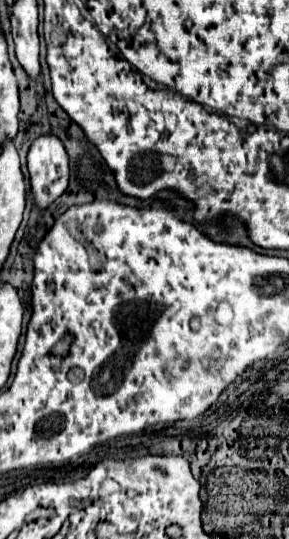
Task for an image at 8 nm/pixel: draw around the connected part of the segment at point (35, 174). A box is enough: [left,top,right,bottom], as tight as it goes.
[28,136,68,208]

